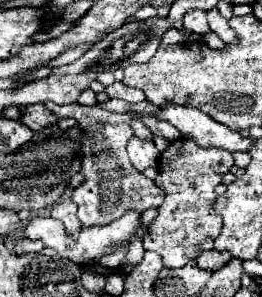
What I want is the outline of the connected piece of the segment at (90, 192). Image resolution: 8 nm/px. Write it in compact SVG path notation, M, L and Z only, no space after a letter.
M96 123L82 127L82 169L84 181L74 189L72 201L78 205L80 227L106 225L122 217L126 211L144 213L150 207L160 207L164 203L164 191L140 171L132 169L126 155L126 143L132 137L132 129L126 123L110 125Z

